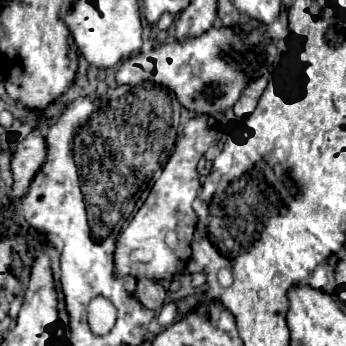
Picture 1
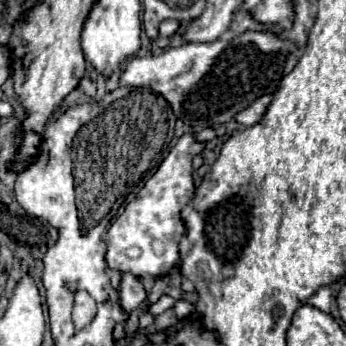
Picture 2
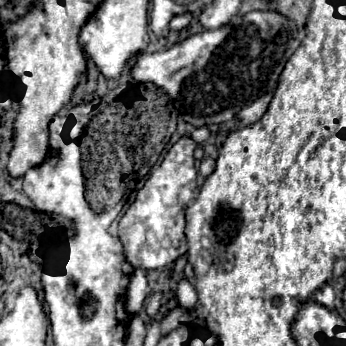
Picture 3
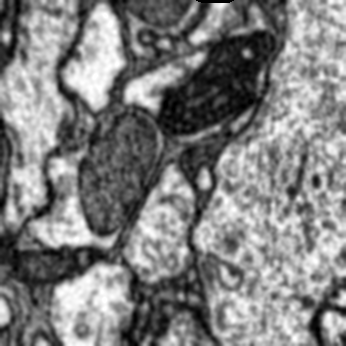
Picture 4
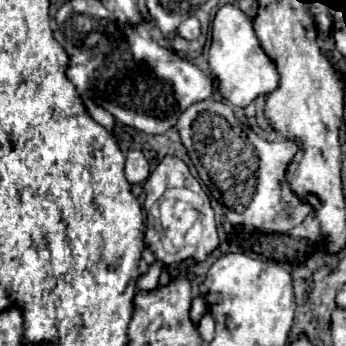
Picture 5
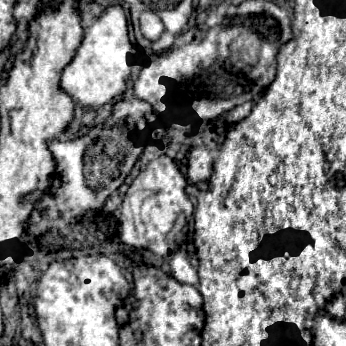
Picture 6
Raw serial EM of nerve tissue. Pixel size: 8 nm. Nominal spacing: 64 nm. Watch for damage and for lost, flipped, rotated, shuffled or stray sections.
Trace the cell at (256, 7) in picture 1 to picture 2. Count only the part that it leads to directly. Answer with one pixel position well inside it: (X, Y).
(265, 0)

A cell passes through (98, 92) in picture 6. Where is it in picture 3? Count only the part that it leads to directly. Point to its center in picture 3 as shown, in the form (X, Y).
(118, 31)

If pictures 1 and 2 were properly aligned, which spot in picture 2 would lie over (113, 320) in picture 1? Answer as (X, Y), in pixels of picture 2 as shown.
(97, 313)

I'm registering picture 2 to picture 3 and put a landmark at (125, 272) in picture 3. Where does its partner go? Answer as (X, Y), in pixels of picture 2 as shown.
(114, 277)

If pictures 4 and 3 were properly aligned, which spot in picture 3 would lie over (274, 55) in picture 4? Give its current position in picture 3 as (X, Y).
(293, 48)

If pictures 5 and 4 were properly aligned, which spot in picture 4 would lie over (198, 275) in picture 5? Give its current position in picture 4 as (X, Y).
(142, 286)

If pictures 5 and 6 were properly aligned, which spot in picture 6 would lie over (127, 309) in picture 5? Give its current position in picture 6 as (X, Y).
(205, 306)

